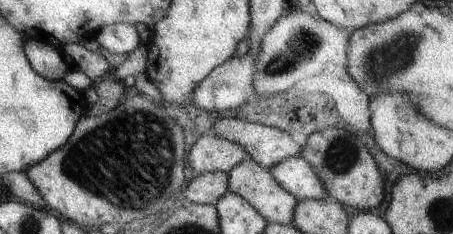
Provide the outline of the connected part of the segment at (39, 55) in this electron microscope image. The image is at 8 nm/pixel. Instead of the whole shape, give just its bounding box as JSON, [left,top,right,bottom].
[23,38,66,81]

